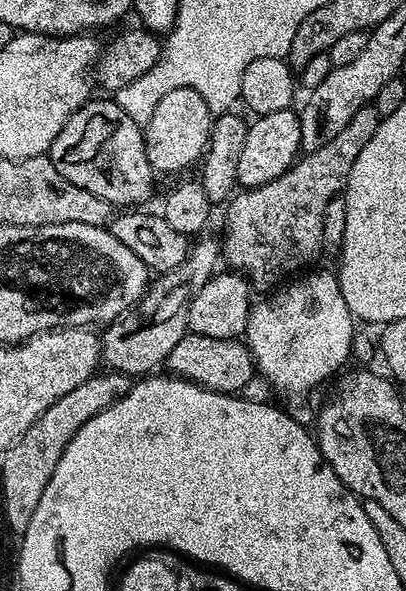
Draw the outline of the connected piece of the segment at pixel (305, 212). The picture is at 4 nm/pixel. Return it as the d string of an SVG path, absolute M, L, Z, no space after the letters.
M373 105L365 106L328 144L303 153L276 180L239 189L225 207L226 235L220 238L225 265L227 262L231 271L244 272L255 291L270 292L314 264L309 262L316 261L318 253L324 250L324 208L328 208L328 200L345 191L348 172L352 172L352 164L356 164L356 156L360 156L364 144L372 140L379 121L380 115Z

